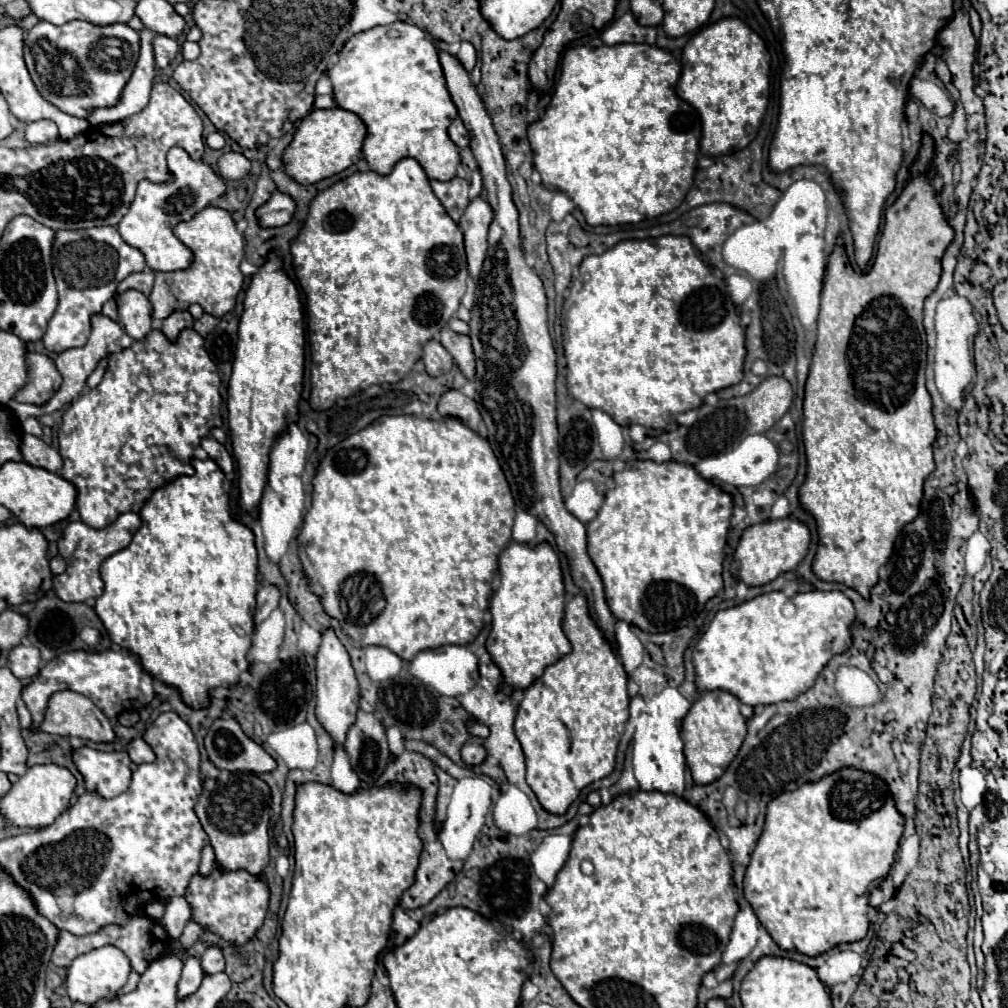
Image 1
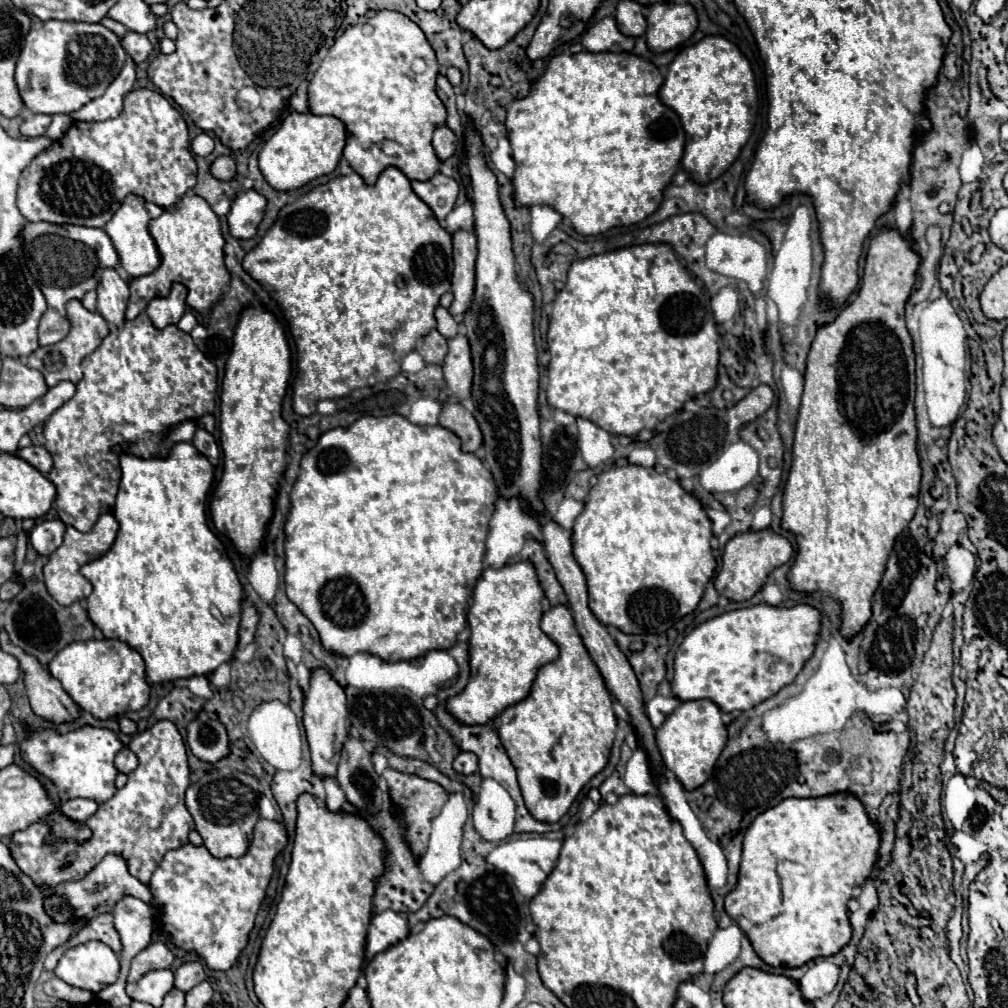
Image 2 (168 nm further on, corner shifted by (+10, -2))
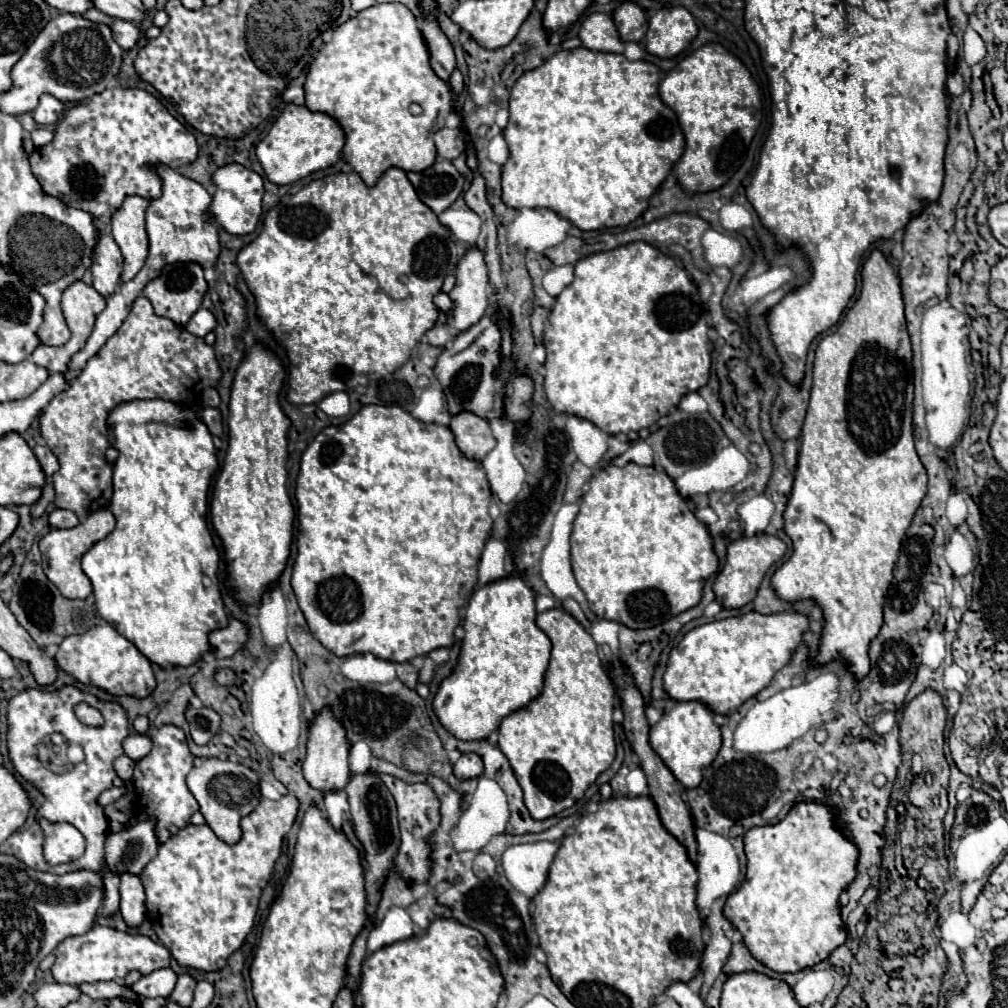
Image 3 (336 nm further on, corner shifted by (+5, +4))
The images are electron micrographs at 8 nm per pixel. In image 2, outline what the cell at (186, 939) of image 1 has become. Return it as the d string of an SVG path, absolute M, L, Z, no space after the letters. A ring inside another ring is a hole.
M156 942L150 944L148 948L144 948L140 954L134 956L132 966L130 966L130 974L128 974L128 982L136 982L140 980L146 972L156 970L156 968L170 968L170 964L174 962L174 954L168 950L168 946L164 942Z

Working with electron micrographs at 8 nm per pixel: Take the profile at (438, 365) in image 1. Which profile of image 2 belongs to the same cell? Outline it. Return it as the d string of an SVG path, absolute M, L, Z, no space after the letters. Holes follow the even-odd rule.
M432 330L428 336L424 336L424 340L416 346L416 352L424 358L424 362L428 364L442 364L446 352L448 352L448 344L446 338L438 332Z

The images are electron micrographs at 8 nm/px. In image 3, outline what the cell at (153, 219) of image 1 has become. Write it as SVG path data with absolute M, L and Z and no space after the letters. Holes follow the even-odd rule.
M127 196L111 220L111 236L123 254L123 274L121 280L131 280L149 254L149 236L145 230L145 210L149 206L147 198Z

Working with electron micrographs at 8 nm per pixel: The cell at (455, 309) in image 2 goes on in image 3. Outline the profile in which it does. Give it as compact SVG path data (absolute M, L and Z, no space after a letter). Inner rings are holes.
M477 246L467 248L467 252L459 258L455 278L457 284L449 292L449 298L453 300L451 326L463 332L489 308L489 270L485 270L485 260L481 258L481 250L477 250Z

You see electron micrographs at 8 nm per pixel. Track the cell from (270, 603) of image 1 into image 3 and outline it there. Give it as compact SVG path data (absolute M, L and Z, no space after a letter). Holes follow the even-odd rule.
M231 618L229 626L223 628L223 630L211 632L209 640L211 640L213 648L215 648L217 658L229 658L229 656L233 656L237 650L241 650L245 646L245 642L249 640L249 628L241 620Z

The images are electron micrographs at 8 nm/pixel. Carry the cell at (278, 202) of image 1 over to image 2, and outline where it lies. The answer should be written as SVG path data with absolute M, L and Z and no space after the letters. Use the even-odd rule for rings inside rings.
M256 190L238 192L232 200L232 208L226 216L230 234L238 240L252 238L264 216L264 206L266 206L266 198L262 194L258 194Z

